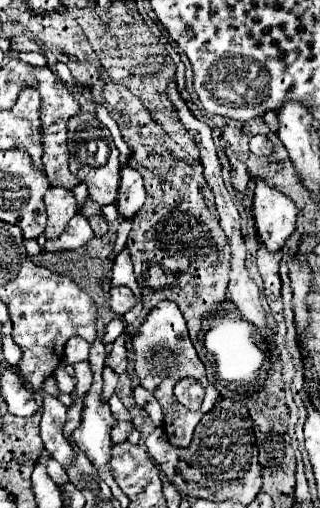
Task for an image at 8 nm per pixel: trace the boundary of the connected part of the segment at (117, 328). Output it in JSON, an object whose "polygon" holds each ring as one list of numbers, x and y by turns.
{"polygon":[[117,316,117,318,113,318,107,326,109,326,109,332,105,334,105,340,103,340,105,344,107,344,107,342,113,342,113,340,123,332,123,320]]}

